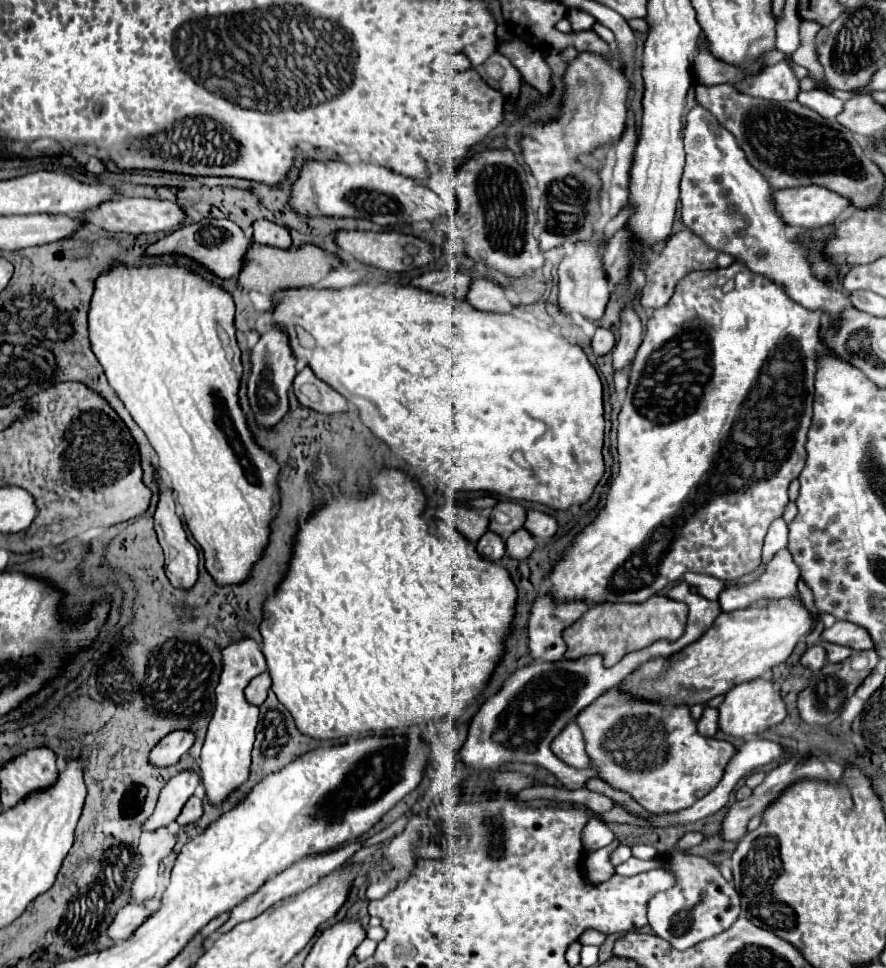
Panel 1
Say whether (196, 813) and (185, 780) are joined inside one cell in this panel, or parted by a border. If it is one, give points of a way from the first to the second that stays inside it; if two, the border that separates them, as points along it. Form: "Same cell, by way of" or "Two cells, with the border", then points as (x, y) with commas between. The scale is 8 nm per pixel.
Two cells, with the border (176, 821), (178, 815), (180, 815), (181, 813), (181, 810), (184, 808), (184, 805), (190, 800), (190, 797), (198, 793)

